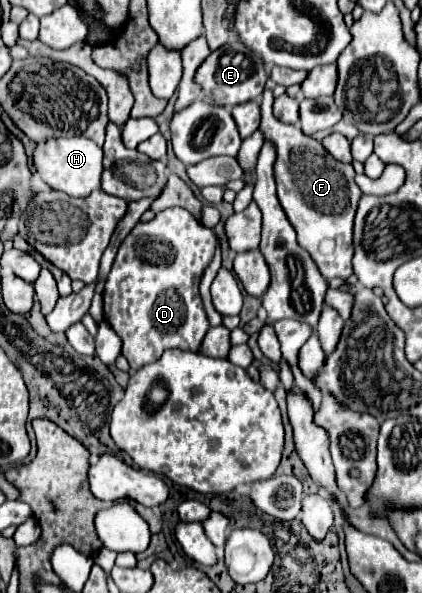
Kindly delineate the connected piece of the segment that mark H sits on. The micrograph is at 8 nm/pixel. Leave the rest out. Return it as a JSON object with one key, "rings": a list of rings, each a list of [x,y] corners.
{"rings":[[[57,137],[37,143],[33,151],[33,167],[43,177],[43,181],[57,191],[63,191],[71,197],[85,197],[91,191],[101,187],[101,165],[103,151],[99,145],[85,137]]]}

